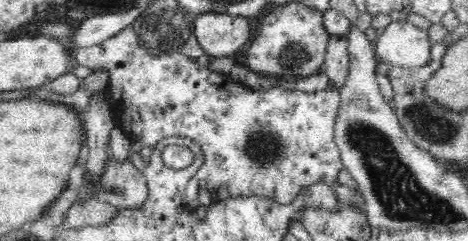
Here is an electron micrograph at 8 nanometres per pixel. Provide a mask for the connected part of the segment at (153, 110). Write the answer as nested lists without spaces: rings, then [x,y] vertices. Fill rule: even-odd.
[[[132,24],[124,27],[116,33],[113,37],[108,37],[105,41],[100,42],[97,45],[91,45],[91,47],[79,47],[73,58],[79,65],[83,65],[92,69],[93,71],[107,69],[110,73],[108,85],[105,89],[107,92],[107,98],[109,101],[110,109],[115,113],[114,119],[116,123],[129,134],[130,138],[134,140],[141,140],[143,145],[150,145],[154,147],[158,141],[165,138],[176,138],[177,136],[182,138],[189,138],[195,143],[199,144],[201,152],[203,152],[202,165],[197,169],[194,177],[191,177],[185,187],[185,195],[187,204],[191,208],[196,209],[200,203],[200,189],[208,191],[211,195],[214,194],[221,185],[226,186],[230,193],[258,193],[259,195],[269,195],[269,197],[277,198],[279,203],[293,203],[295,193],[299,191],[299,187],[305,185],[305,183],[311,183],[311,181],[325,181],[331,185],[336,179],[338,171],[342,169],[340,153],[337,144],[333,141],[333,123],[335,123],[335,115],[337,113],[337,107],[339,107],[339,92],[327,89],[322,92],[305,93],[299,91],[285,92],[279,90],[279,88],[271,88],[270,90],[249,90],[241,83],[233,82],[229,74],[220,74],[219,72],[211,71],[209,68],[198,66],[195,61],[188,56],[181,53],[172,53],[172,47],[170,45],[169,52],[162,51],[158,46],[157,49],[149,49],[144,42],[138,41],[138,34],[136,33],[137,25]]]

